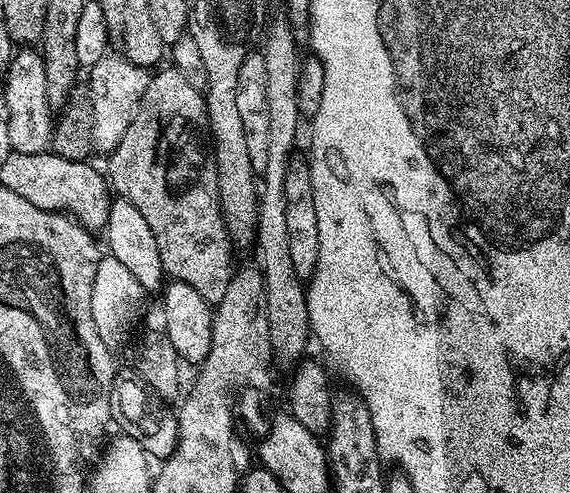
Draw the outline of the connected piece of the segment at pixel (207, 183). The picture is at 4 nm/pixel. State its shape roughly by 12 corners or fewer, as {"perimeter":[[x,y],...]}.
{"perimeter":[[156,70],[106,178],[164,272],[222,301],[233,244],[204,92]]}

